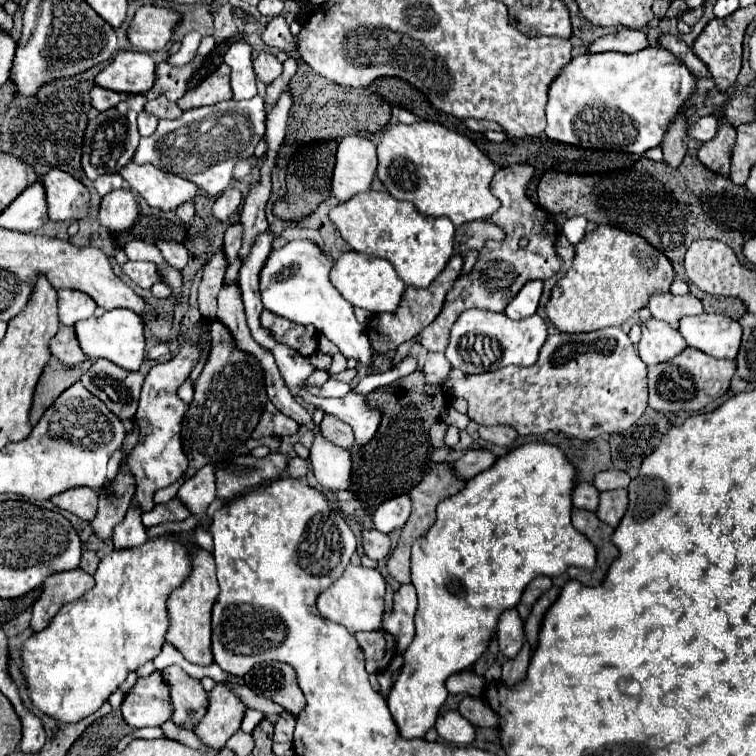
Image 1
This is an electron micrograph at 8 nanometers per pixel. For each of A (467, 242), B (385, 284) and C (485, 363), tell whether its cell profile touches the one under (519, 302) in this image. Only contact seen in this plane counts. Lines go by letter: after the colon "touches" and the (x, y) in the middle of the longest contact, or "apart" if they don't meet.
A: apart
B: apart
C: touches (517, 318)

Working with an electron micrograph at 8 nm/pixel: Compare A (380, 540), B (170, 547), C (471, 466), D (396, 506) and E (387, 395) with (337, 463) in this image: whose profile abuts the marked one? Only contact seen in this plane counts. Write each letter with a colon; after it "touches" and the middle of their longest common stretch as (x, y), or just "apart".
A: apart
B: apart
C: apart
D: apart
E: touches (351, 470)

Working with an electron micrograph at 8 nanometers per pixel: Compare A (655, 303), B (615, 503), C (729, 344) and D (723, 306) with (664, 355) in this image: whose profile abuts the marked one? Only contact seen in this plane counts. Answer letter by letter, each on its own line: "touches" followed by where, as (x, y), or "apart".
A: touches (665, 321)
B: apart
C: touches (682, 337)
D: apart

